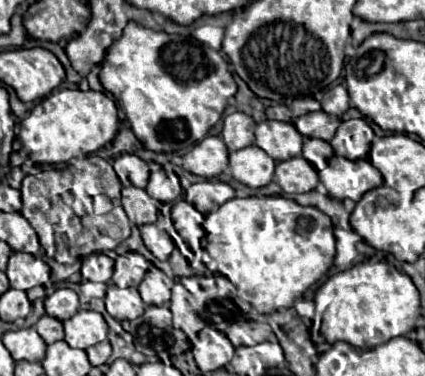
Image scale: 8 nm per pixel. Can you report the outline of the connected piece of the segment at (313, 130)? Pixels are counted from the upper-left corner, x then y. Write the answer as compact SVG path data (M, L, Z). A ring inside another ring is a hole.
M319 110L319 112L311 112L311 114L297 118L295 126L307 138L321 138L321 140L329 142L333 138L339 122L333 120L329 114L325 114L323 110Z

